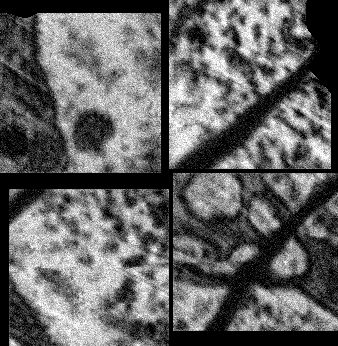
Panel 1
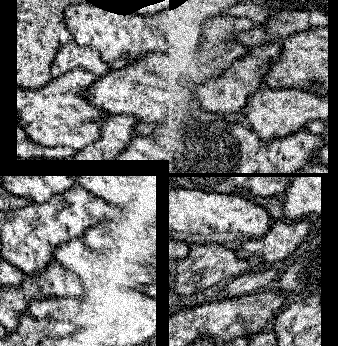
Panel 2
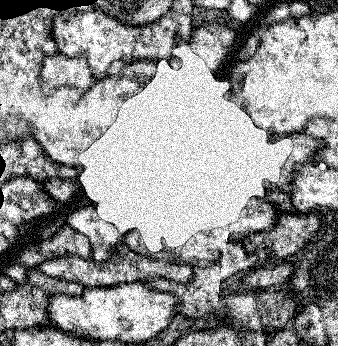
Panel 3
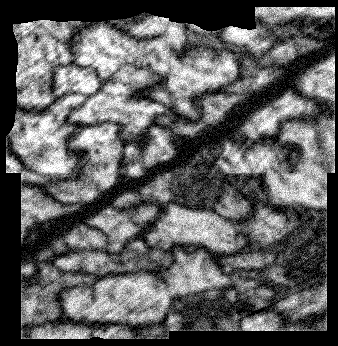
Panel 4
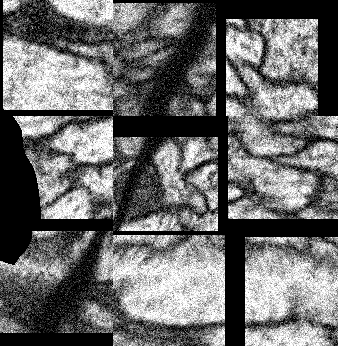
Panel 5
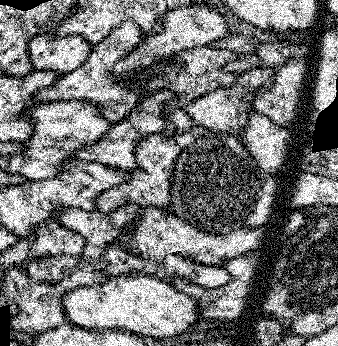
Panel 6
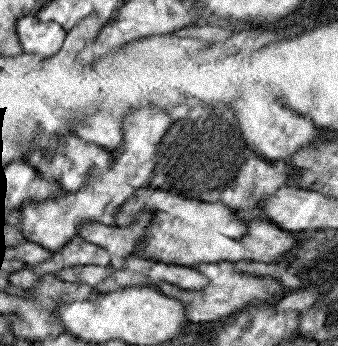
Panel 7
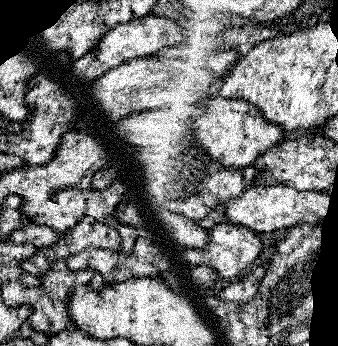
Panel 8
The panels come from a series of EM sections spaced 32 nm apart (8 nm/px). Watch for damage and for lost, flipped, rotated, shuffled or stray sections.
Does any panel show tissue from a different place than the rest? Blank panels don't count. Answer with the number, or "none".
1

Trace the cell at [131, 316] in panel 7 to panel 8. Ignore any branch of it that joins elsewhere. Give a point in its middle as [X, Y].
[147, 315]

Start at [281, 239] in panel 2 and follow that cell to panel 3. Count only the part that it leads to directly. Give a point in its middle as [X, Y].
[292, 231]

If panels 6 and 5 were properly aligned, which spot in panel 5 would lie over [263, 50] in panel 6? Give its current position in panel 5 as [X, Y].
[118, 59]

